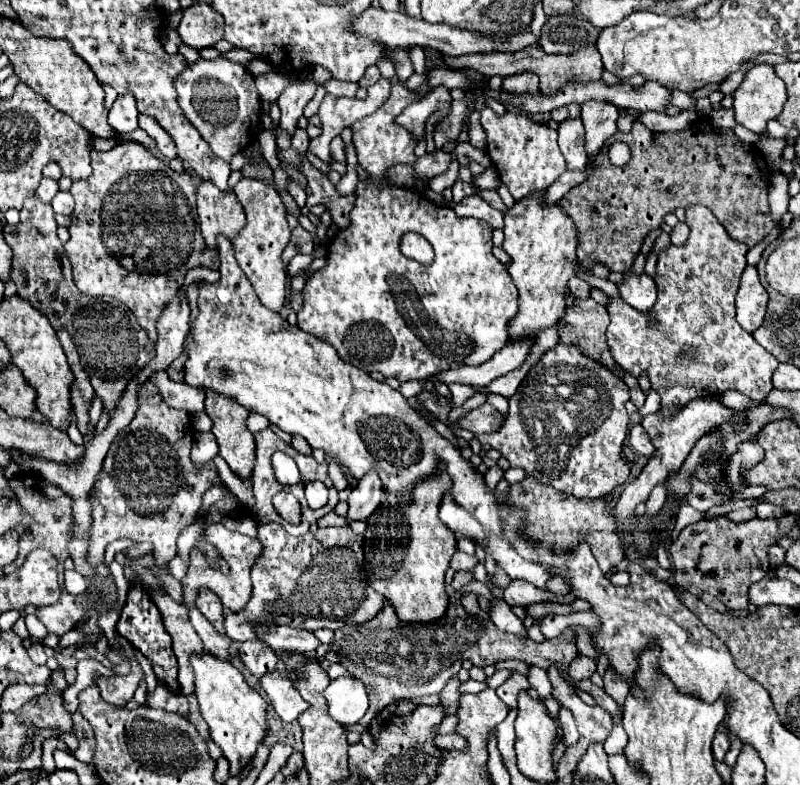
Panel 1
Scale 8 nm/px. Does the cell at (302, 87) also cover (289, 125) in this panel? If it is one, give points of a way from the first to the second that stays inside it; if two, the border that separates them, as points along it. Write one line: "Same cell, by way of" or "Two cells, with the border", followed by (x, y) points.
Same cell, by way of (290, 102)

